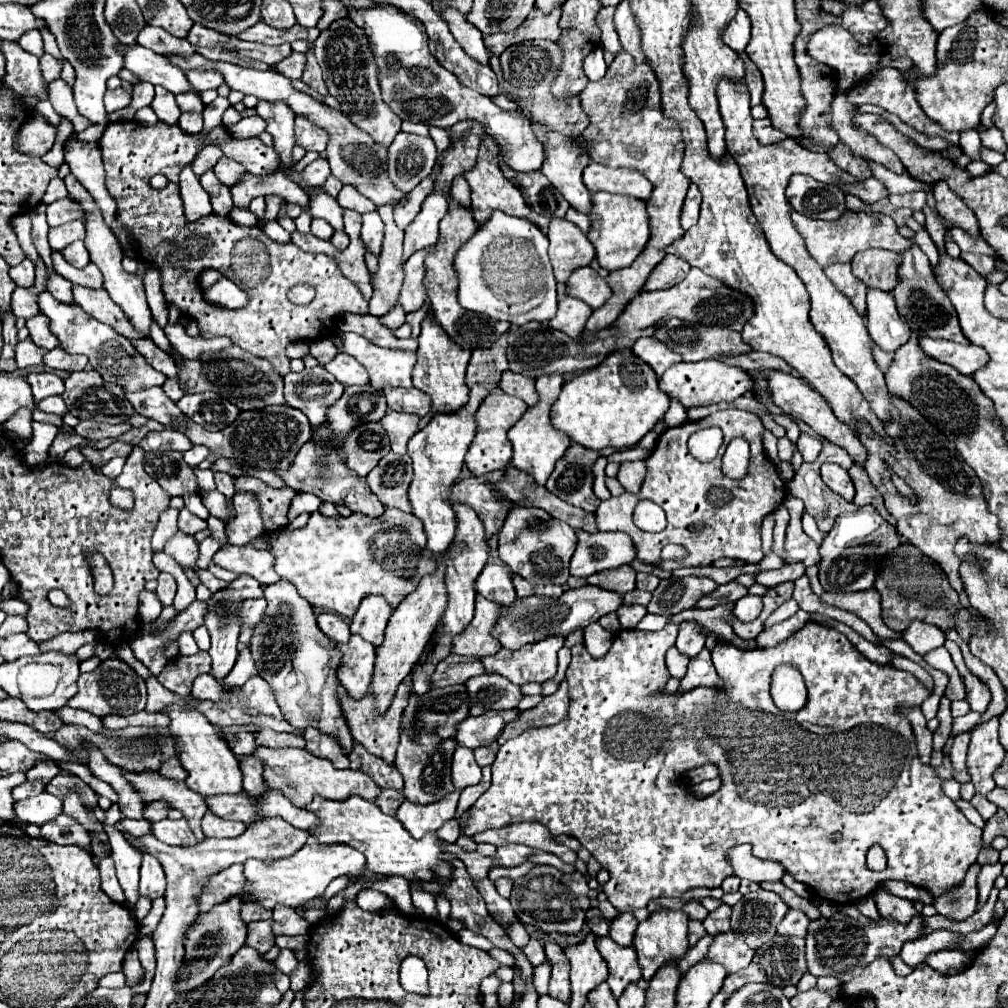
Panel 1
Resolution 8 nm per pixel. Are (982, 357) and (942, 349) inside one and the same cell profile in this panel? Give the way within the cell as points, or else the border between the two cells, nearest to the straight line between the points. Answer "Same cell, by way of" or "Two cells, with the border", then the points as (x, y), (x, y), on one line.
Same cell, by way of (950, 360)

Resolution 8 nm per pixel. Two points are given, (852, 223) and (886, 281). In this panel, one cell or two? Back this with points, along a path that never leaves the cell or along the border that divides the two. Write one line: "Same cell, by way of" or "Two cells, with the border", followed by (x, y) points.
Two cells, with the border (851, 263), (852, 258), (854, 258), (854, 256), (858, 252), (870, 248), (881, 248), (885, 249), (885, 251), (897, 252), (900, 254)

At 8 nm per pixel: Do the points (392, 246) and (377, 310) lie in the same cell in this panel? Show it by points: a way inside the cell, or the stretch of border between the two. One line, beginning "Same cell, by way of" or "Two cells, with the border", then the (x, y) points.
Same cell, by way of (386, 279)

